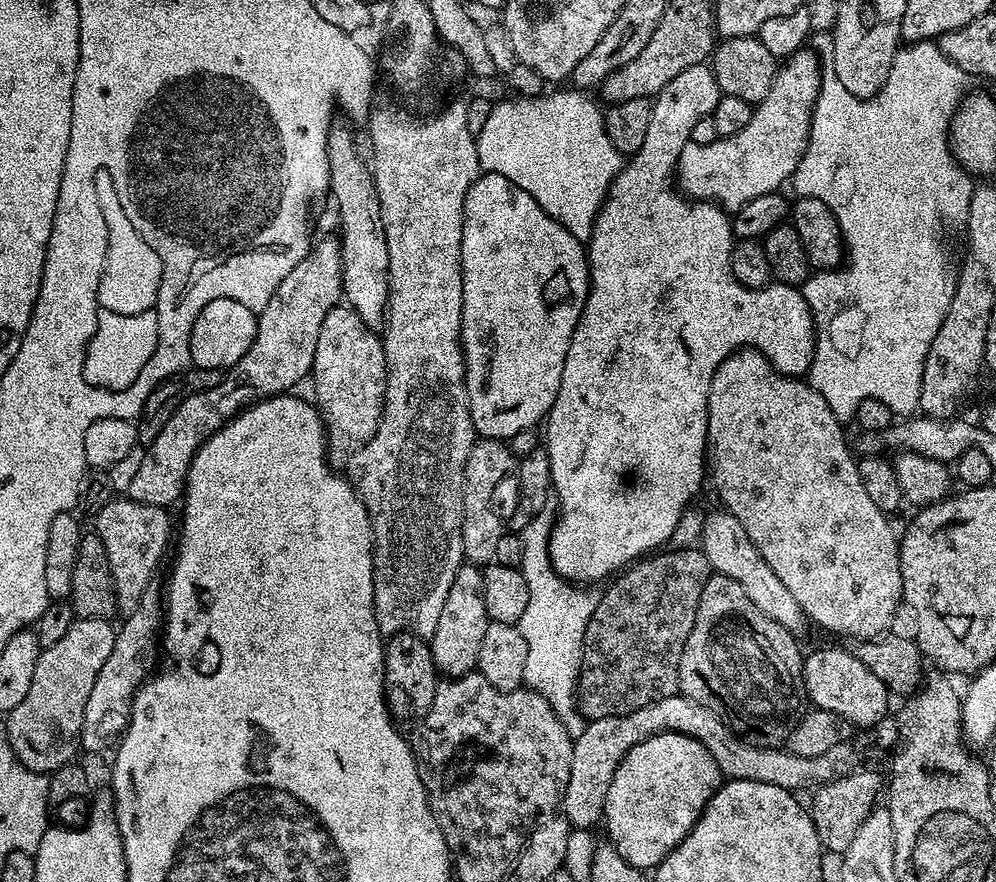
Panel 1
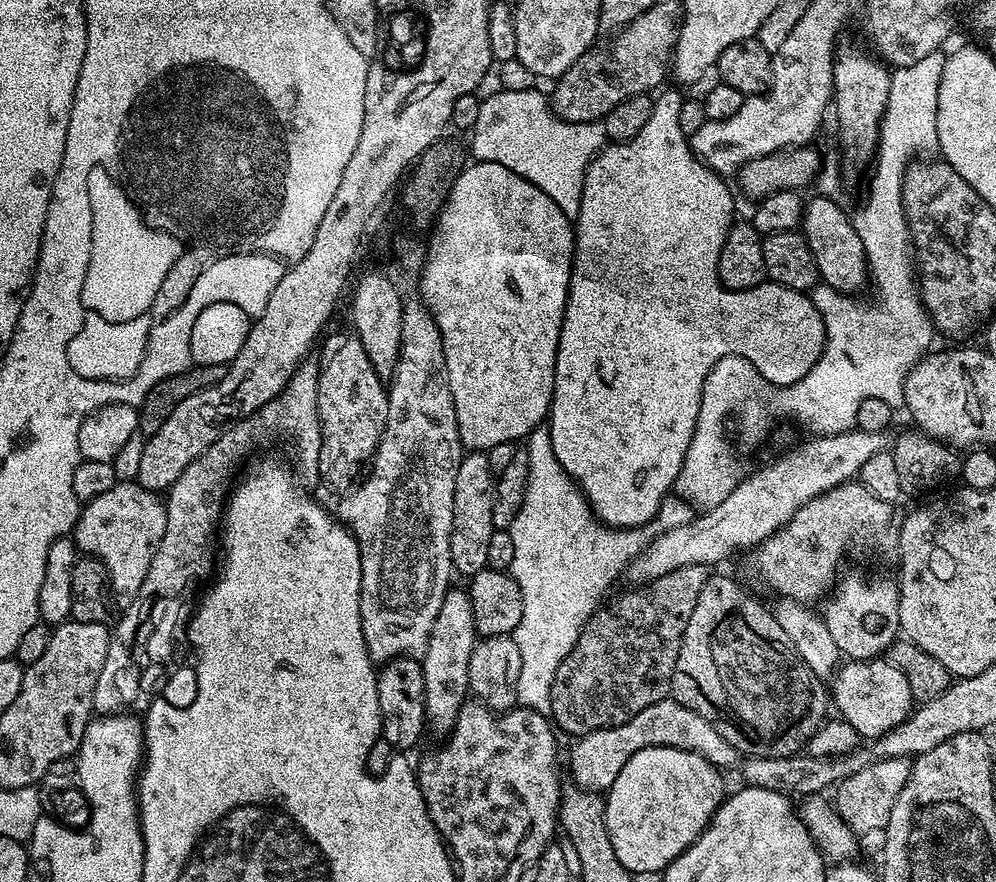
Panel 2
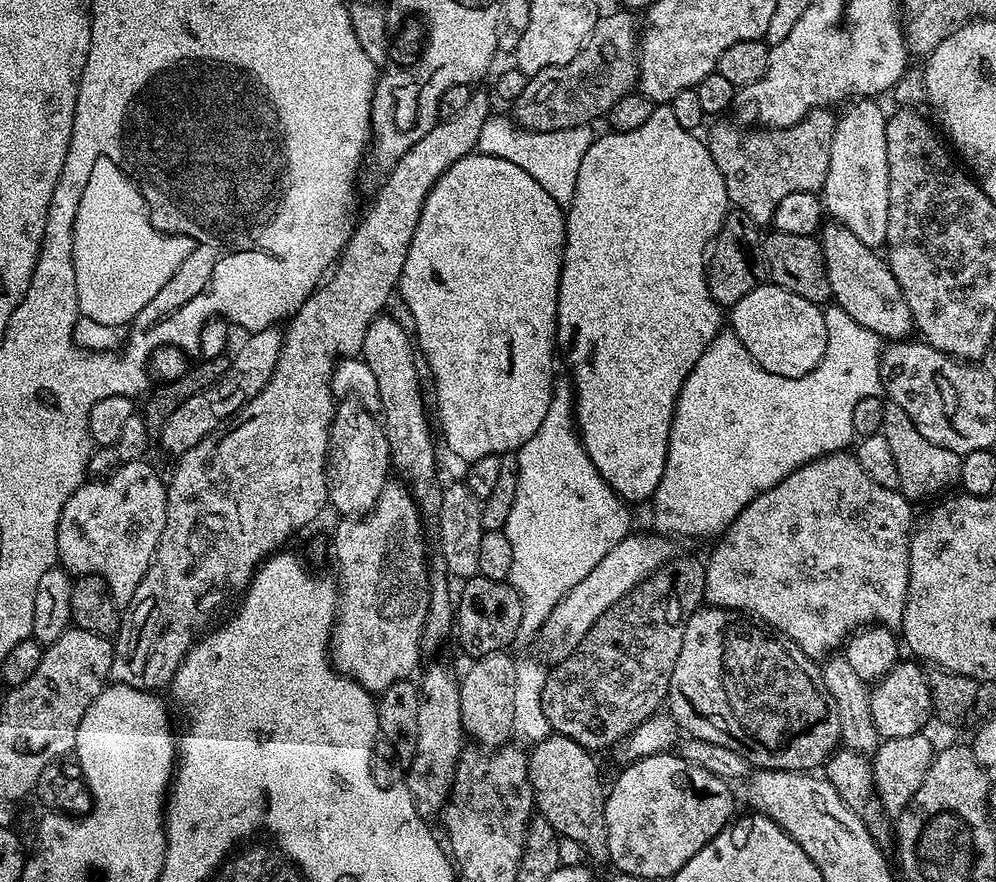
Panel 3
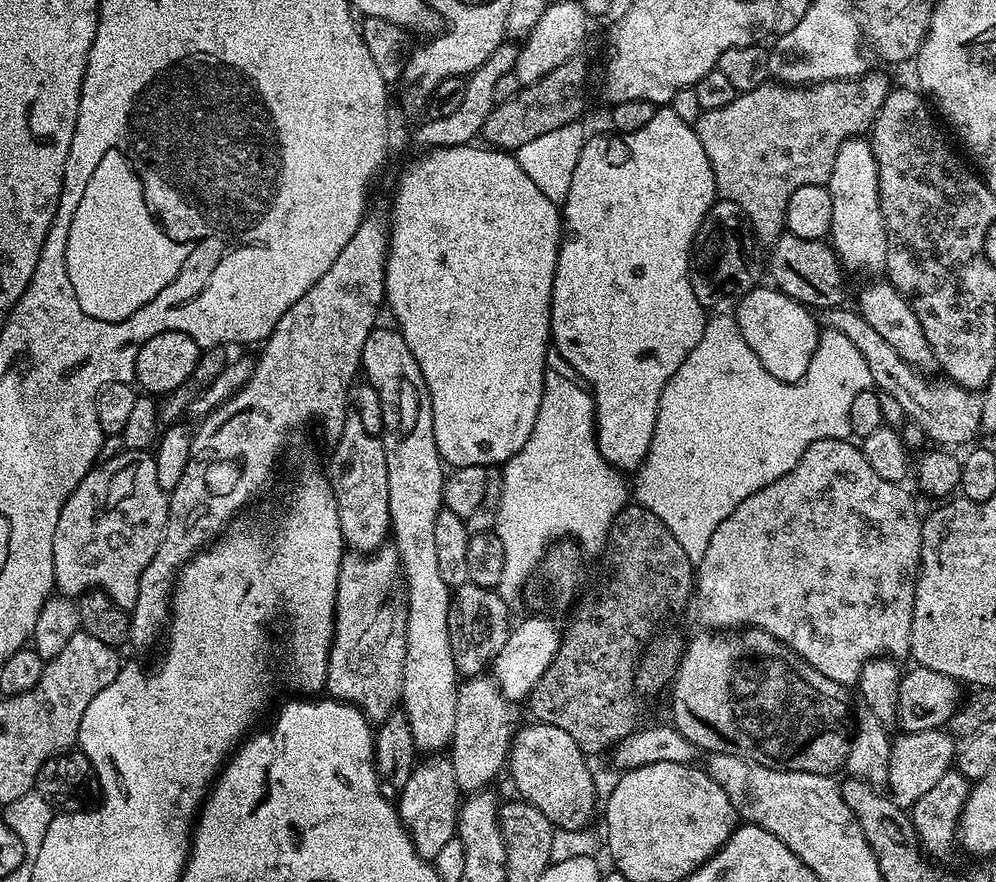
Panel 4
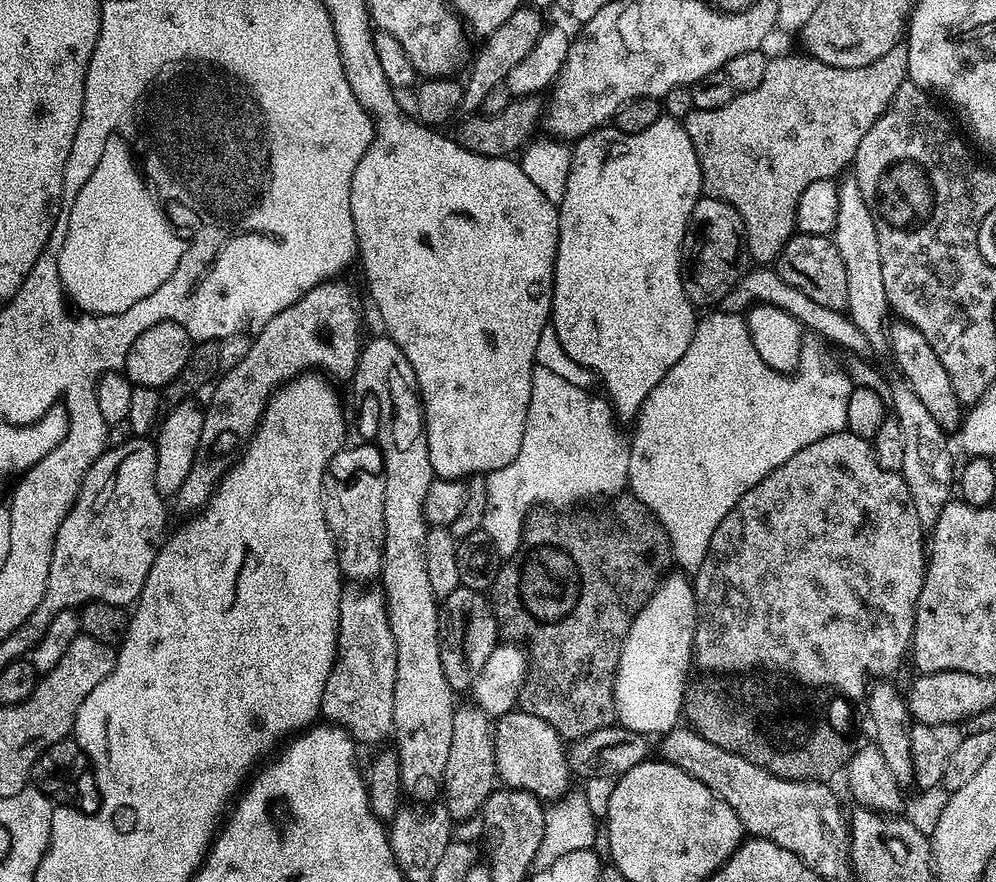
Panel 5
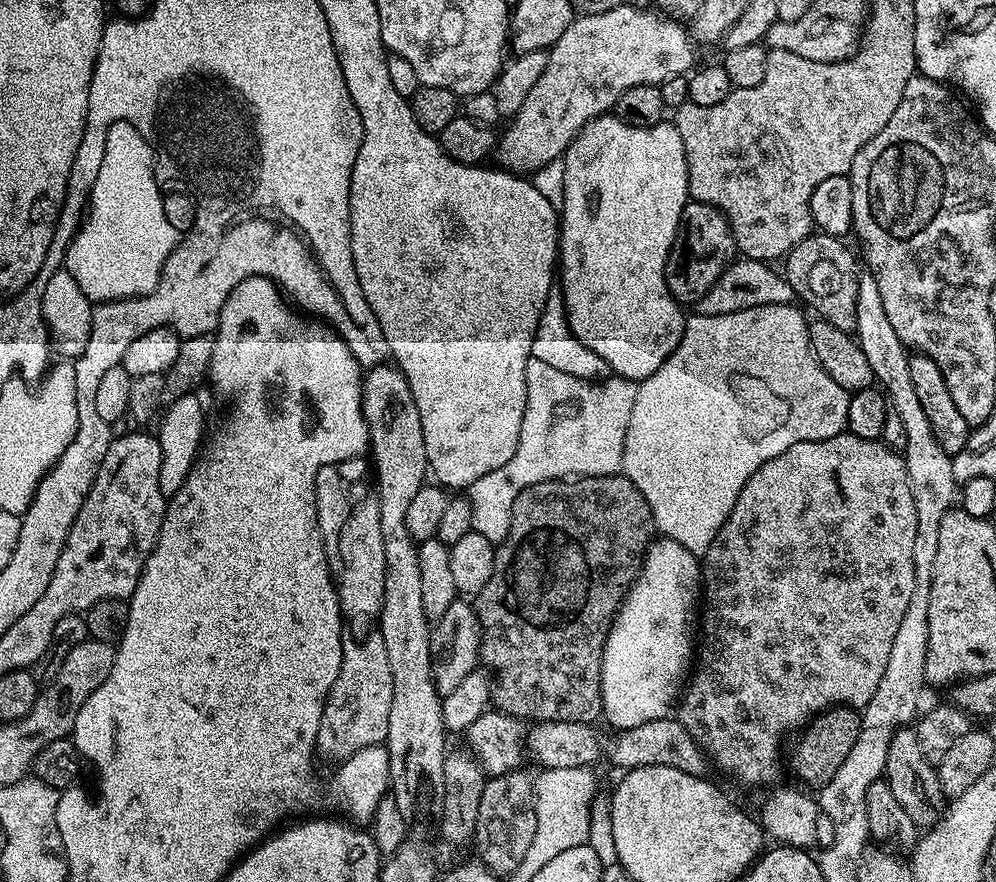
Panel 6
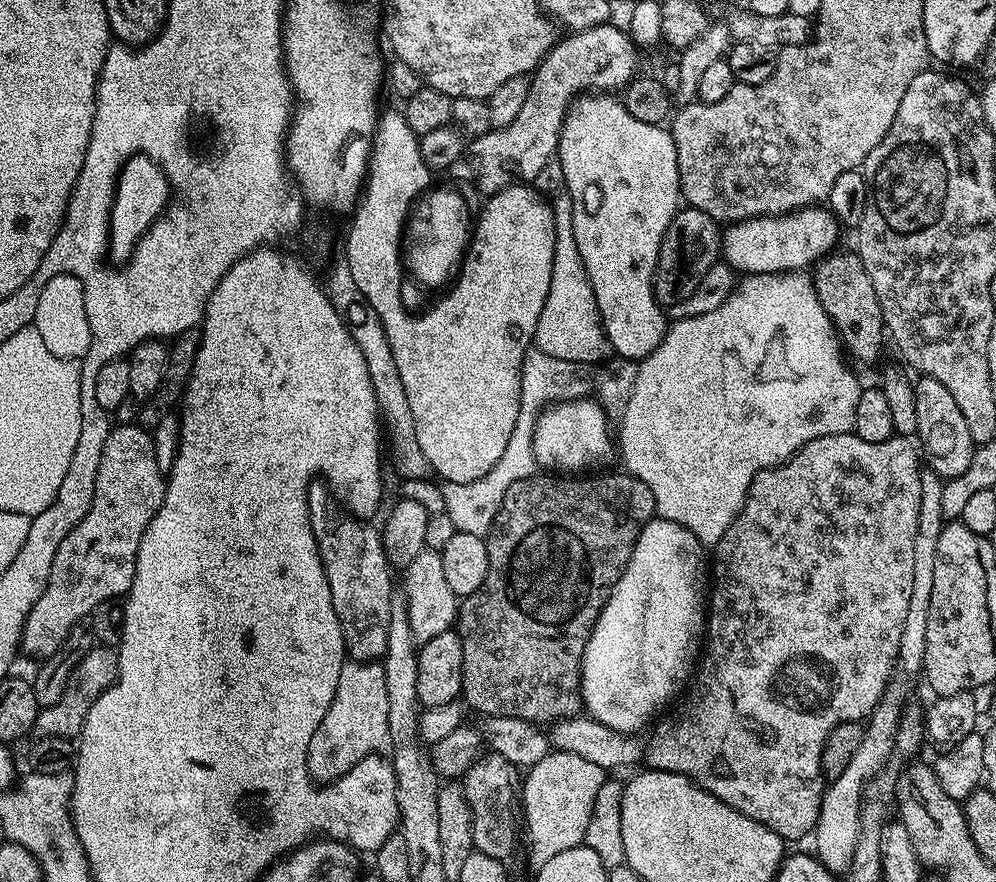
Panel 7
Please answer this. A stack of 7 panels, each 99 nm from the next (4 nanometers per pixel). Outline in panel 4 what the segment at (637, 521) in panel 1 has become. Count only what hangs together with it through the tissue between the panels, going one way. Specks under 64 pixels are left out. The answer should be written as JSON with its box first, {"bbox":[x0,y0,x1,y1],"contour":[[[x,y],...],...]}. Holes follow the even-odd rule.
{"bbox":[550,106,821,470],"contour":[[[664,106],[657,110],[654,114],[654,118],[650,118],[649,124],[642,126],[642,130],[634,130],[634,134],[611,135],[612,136],[596,136],[593,140],[592,137],[585,139],[584,145],[582,146],[582,154],[578,154],[578,166],[574,166],[574,178],[570,181],[570,194],[566,194],[566,202],[562,206],[562,239],[560,241],[560,253],[558,254],[558,266],[554,270],[554,286],[552,287],[552,334],[550,340],[554,345],[555,351],[560,352],[562,358],[566,358],[566,362],[570,362],[570,366],[574,366],[577,377],[590,389],[590,395],[596,406],[596,444],[600,447],[601,454],[604,455],[604,457],[608,459],[609,464],[617,470],[625,470],[624,468],[636,470],[643,464],[644,455],[648,452],[648,447],[652,441],[654,426],[656,425],[656,415],[658,414],[658,402],[660,401],[662,390],[666,386],[666,382],[670,382],[674,370],[678,370],[678,366],[682,366],[686,354],[690,354],[690,350],[694,350],[694,346],[698,346],[698,338],[702,338],[702,334],[704,333],[706,310],[698,302],[698,298],[694,294],[694,286],[690,286],[692,244],[696,241],[698,230],[702,226],[702,222],[708,217],[709,210],[712,208],[712,205],[716,203],[718,193],[716,191],[714,170],[710,166],[710,158],[706,158],[706,150],[702,150],[702,142],[698,142],[698,134],[696,133],[695,127],[678,118],[678,115],[676,115],[674,110],[669,106]],[[757,286],[748,293],[748,324],[741,323],[740,332],[746,338],[750,350],[754,350],[758,362],[762,362],[771,376],[787,384],[795,384],[804,379],[810,358],[814,358],[821,329],[817,317],[807,304],[800,304],[775,286],[767,287]]]}

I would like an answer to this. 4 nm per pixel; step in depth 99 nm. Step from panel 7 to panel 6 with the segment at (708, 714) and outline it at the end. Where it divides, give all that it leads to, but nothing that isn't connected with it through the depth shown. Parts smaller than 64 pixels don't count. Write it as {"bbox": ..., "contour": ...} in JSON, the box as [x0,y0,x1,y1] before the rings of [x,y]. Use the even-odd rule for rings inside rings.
{"bbox":[678,430,918,785],"contour":[[[845,430],[838,433],[834,438],[798,442],[794,446],[790,446],[790,450],[778,454],[778,458],[770,458],[765,464],[758,466],[758,470],[754,470],[754,474],[750,474],[746,486],[742,486],[742,494],[738,494],[738,502],[734,502],[734,510],[730,510],[726,522],[718,530],[714,542],[710,542],[708,551],[702,557],[702,624],[704,620],[704,641],[701,644],[699,641],[698,659],[694,664],[694,675],[691,677],[690,683],[687,685],[686,691],[678,704],[678,712],[680,708],[680,713],[678,713],[680,723],[684,724],[688,733],[700,743],[709,761],[715,767],[717,764],[726,775],[733,776],[734,779],[741,780],[744,784],[775,785],[779,781],[776,779],[780,776],[780,743],[783,742],[784,735],[787,732],[799,733],[812,717],[819,716],[821,712],[826,712],[830,708],[847,706],[860,710],[870,702],[870,698],[874,696],[874,690],[878,687],[878,682],[882,679],[882,674],[886,671],[886,662],[890,662],[890,649],[894,642],[898,625],[902,622],[902,617],[906,615],[906,606],[910,606],[910,598],[914,594],[914,533],[917,530],[918,518],[914,518],[914,497],[910,494],[910,478],[906,474],[903,455],[880,440],[858,438]]]}

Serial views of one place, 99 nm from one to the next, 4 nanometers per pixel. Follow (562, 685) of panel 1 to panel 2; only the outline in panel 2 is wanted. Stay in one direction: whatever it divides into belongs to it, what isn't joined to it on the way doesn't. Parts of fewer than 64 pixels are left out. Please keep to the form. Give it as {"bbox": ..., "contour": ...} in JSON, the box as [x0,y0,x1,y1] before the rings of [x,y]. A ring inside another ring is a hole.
{"bbox":[510,426,652,713],"contour":[[[541,426],[526,437],[526,447],[530,458],[530,478],[526,486],[526,498],[518,518],[514,518],[510,529],[514,538],[514,562],[510,575],[516,579],[522,590],[522,622],[518,622],[514,639],[518,646],[518,655],[522,657],[522,674],[518,674],[518,694],[516,703],[521,708],[535,712],[550,713],[550,688],[558,666],[574,650],[580,637],[580,631],[588,623],[592,613],[601,605],[604,591],[627,569],[628,564],[648,544],[652,528],[648,532],[639,532],[637,528],[610,528],[596,519],[595,512],[588,506],[588,500],[562,470],[554,450],[550,446],[550,434],[547,427]]]}

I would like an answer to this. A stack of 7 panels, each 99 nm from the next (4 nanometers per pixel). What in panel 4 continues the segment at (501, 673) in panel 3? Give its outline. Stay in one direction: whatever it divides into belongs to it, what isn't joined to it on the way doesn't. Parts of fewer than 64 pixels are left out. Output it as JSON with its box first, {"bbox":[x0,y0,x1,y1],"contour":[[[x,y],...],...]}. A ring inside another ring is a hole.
{"bbox":[450,674,514,794],"contour":[[[481,674],[465,679],[456,690],[456,713],[454,714],[454,734],[450,745],[450,759],[454,766],[456,786],[461,793],[471,794],[489,787],[488,784],[507,765],[508,752],[512,748],[514,727],[512,728],[513,705],[500,691],[499,683],[491,675]]]}

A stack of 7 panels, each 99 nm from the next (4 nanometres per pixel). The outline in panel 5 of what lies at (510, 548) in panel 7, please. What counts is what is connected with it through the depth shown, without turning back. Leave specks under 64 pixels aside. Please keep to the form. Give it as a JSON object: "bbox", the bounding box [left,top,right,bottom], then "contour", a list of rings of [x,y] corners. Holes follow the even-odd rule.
{"bbox":[490,494,673,742],"contour":[[[621,494],[615,497],[611,504],[612,509],[605,514],[604,520],[599,520],[598,517],[591,516],[588,512],[580,512],[584,510],[568,510],[563,514],[556,510],[533,511],[524,525],[520,548],[516,551],[515,558],[505,559],[501,563],[500,573],[496,576],[496,580],[492,583],[490,589],[490,599],[501,633],[512,642],[529,640],[532,643],[532,650],[530,648],[530,671],[527,673],[523,686],[521,686],[518,701],[519,707],[523,711],[542,718],[542,722],[554,726],[557,732],[568,742],[578,740],[594,730],[609,728],[616,720],[614,686],[616,685],[616,671],[618,670],[620,651],[624,645],[624,639],[628,636],[628,631],[634,622],[634,618],[646,606],[648,599],[656,593],[657,586],[664,579],[670,565],[673,563],[672,543],[668,540],[668,535],[662,526],[662,522],[642,501],[634,495]],[[590,594],[592,594],[592,620],[588,620],[588,616],[590,616],[590,608],[588,608]]]}

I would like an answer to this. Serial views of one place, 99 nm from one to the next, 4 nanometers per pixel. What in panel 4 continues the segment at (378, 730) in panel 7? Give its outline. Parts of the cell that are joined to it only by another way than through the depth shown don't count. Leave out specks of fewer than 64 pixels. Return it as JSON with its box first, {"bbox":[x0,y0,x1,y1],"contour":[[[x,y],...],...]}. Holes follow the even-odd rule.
{"bbox":[328,547,408,722],"contour":[[[395,547],[377,548],[371,554],[349,551],[340,563],[340,577],[336,591],[336,633],[332,636],[332,649],[328,655],[329,697],[355,704],[369,721],[379,722],[397,711],[401,703],[400,691],[404,681],[406,650],[408,649],[408,605],[406,588],[402,583],[400,558]]]}

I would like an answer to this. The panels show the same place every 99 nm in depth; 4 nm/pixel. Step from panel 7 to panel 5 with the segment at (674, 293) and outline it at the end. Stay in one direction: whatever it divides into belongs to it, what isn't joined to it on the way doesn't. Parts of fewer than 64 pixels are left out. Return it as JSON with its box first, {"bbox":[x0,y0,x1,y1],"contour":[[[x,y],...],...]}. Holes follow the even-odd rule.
{"bbox":[680,195,749,305],"contour":[[[701,195],[690,214],[680,259],[682,282],[692,303],[719,305],[724,295],[744,277],[749,264],[748,237],[744,234],[744,223],[738,210],[725,200]]]}

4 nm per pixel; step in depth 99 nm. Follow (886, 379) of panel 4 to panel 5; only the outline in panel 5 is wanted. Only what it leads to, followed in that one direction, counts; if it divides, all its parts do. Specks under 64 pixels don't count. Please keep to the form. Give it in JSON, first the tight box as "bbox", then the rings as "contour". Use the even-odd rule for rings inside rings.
{"bbox":[722,267,869,357],"contour":[[[749,267],[745,271],[744,277],[724,295],[722,308],[725,312],[740,314],[754,304],[769,304],[770,306],[778,306],[780,310],[786,310],[799,322],[801,328],[809,333],[817,332],[824,340],[833,340],[846,351],[853,352],[851,354],[853,357],[863,357],[869,351],[866,334],[862,334],[862,330],[858,330],[858,326],[848,317],[847,311],[830,310],[830,306],[821,306],[818,302],[814,302],[814,298],[802,294],[802,290],[794,290],[794,286],[790,286],[790,282],[786,282],[780,277],[775,267]]]}

